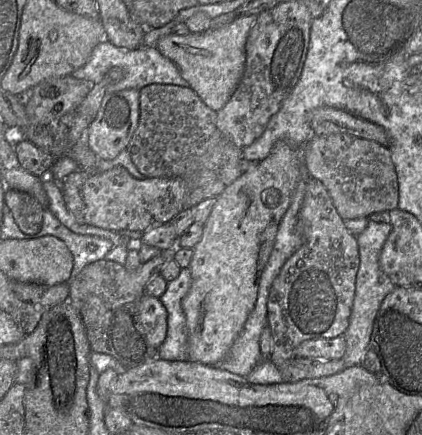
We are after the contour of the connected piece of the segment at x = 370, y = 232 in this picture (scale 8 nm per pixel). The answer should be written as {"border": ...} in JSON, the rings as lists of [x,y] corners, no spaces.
{"border":[[[370,219],[365,230],[356,236],[359,249],[359,267],[356,274],[355,292],[349,324],[343,335],[346,341],[346,350],[342,359],[345,367],[361,365],[365,352],[370,348],[373,325],[381,303],[396,287],[382,271],[379,264],[382,247],[391,230],[392,226],[390,223]]]}

